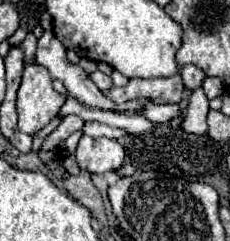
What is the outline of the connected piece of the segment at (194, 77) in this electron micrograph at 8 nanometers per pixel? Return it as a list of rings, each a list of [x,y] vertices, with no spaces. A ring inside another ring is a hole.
[[[185,64],[181,68],[181,76],[183,76],[183,84],[189,88],[189,90],[195,90],[203,84],[203,78],[205,78],[205,72],[193,64]]]

